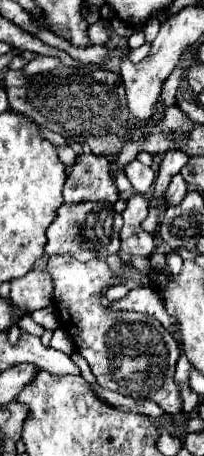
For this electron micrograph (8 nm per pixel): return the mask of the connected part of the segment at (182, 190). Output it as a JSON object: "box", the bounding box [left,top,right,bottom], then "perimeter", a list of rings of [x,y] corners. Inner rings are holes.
{"box":[162,174,188,208],"perimeter":[[[176,174],[176,176],[172,178],[168,190],[164,192],[164,198],[162,198],[162,200],[164,200],[164,206],[168,208],[168,206],[176,206],[176,204],[180,204],[182,198],[186,196],[186,192],[188,192],[188,186],[184,184],[184,178],[182,178],[180,174]]]}

